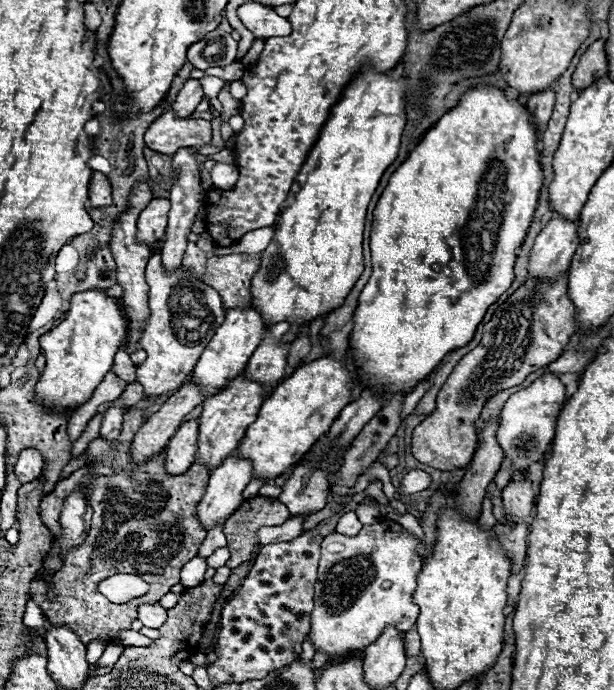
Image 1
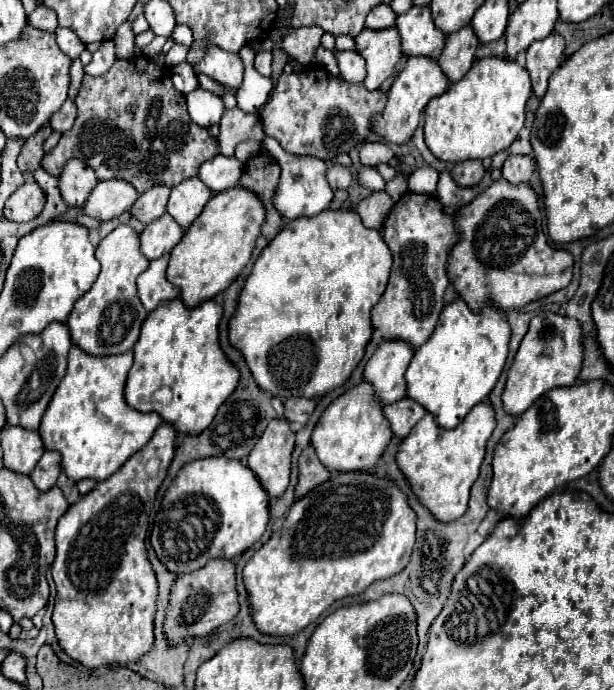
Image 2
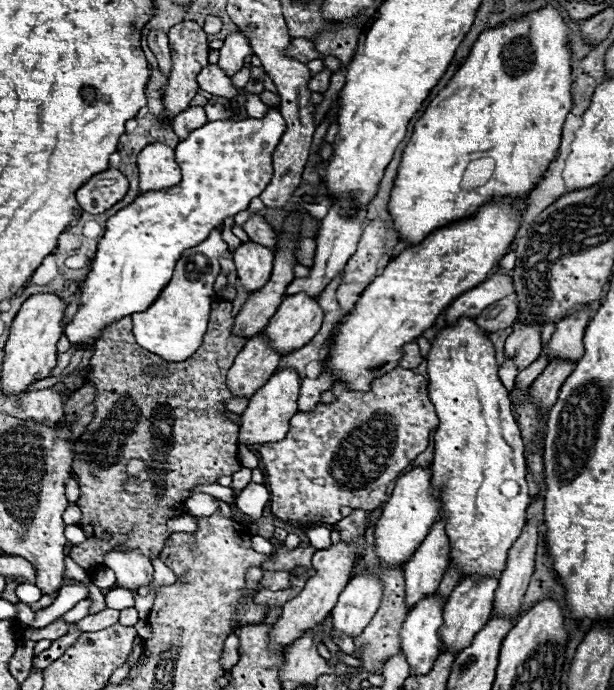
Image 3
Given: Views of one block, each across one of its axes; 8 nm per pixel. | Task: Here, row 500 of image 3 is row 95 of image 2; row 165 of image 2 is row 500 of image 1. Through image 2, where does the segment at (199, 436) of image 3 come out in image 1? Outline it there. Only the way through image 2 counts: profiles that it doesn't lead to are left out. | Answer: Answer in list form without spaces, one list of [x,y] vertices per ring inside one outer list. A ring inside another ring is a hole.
[[[126,408],[122,432],[114,440],[116,448],[102,438],[92,440],[86,448],[86,466],[60,480],[54,492],[46,494],[40,502],[42,522],[58,538],[62,534],[60,512],[66,496],[76,490],[88,490],[86,498],[94,516],[86,540],[62,554],[62,568],[50,574],[48,582],[42,574],[30,582],[32,600],[42,608],[48,622],[68,624],[84,644],[92,640],[112,642],[112,636],[130,628],[140,604],[158,602],[174,584],[180,582],[180,568],[198,554],[198,548],[206,538],[206,530],[196,516],[196,508],[206,494],[208,466],[192,464],[188,472],[172,476],[164,468],[168,448],[154,454],[148,462],[132,462],[132,438],[142,424],[144,410]],[[120,572],[142,576],[150,584],[148,596],[138,596],[124,604],[108,602],[108,598],[98,592],[98,582]],[[48,592],[52,592],[54,598],[48,598]]]

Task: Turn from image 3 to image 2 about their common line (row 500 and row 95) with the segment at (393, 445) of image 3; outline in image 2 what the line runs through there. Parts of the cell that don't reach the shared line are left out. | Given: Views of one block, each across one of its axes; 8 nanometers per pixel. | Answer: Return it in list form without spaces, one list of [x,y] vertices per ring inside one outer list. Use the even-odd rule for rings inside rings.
[[[316,66],[300,74],[282,74],[278,84],[270,92],[270,98],[260,118],[262,118],[264,132],[268,136],[274,136],[286,152],[298,154],[298,156],[316,156],[328,162],[336,154],[342,154],[342,152],[348,154],[356,146],[360,146],[370,136],[370,128],[368,128],[370,120],[376,118],[376,114],[380,114],[384,106],[386,106],[386,94],[382,94],[380,90],[370,92],[364,88],[364,84],[350,84],[346,80],[338,80],[330,72],[320,70],[320,66]]]

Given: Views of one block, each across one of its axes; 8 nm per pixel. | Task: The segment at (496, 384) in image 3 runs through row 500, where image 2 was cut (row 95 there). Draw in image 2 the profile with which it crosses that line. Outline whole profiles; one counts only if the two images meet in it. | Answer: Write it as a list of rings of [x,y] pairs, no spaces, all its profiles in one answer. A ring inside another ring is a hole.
[[[482,58],[472,64],[468,74],[448,86],[448,90],[432,98],[424,110],[424,136],[426,146],[432,154],[442,162],[464,162],[464,160],[484,160],[500,150],[506,150],[518,136],[520,128],[524,126],[524,108],[530,96],[530,74],[526,68],[518,66],[514,60],[508,58]]]

